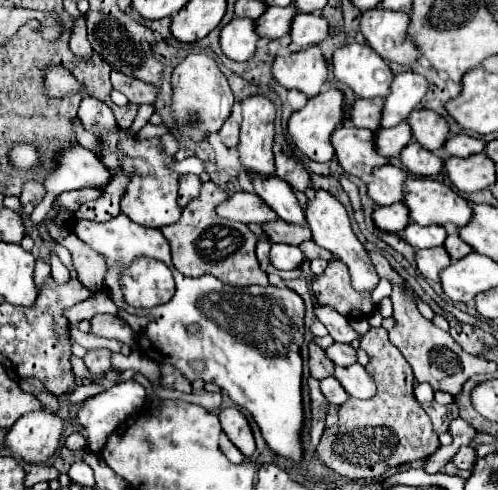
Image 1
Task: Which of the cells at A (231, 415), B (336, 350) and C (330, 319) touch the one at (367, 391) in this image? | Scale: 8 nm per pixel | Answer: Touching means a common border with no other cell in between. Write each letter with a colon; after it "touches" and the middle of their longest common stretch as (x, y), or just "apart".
A: apart
B: touches (345, 366)
C: apart

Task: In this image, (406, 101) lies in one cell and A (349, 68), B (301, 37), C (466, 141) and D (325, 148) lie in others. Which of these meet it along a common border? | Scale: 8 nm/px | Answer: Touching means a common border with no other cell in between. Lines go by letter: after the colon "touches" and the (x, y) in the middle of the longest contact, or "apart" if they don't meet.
A: touches (390, 84)
B: apart
C: apart
D: apart

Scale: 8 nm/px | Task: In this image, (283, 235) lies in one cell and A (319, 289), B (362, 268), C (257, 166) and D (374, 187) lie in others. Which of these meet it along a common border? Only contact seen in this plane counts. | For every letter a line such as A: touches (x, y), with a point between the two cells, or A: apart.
A: apart
B: touches (310, 232)
C: apart
D: apart

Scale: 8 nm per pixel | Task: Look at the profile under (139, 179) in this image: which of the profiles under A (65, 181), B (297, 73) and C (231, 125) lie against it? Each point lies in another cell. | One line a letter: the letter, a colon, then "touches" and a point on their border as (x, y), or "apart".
A: touches (105, 164)
B: apart
C: apart

